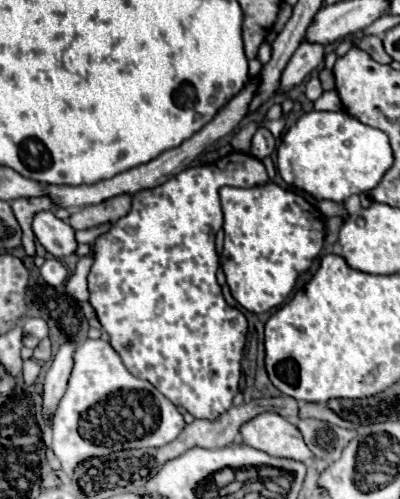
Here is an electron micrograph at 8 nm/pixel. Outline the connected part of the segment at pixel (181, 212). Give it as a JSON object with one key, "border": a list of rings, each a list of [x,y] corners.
{"border":[[[232,152],[208,166],[186,168],[154,190],[134,194],[132,210],[94,244],[94,264],[88,274],[90,304],[102,328],[110,334],[112,348],[134,376],[154,384],[172,404],[186,408],[194,418],[216,420],[232,408],[248,332],[244,314],[226,304],[216,282],[220,264],[212,224],[222,224],[218,192],[222,186],[256,188],[268,182],[264,164],[246,152]]]}

